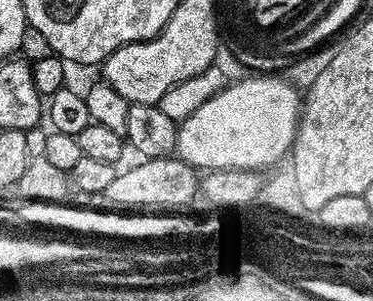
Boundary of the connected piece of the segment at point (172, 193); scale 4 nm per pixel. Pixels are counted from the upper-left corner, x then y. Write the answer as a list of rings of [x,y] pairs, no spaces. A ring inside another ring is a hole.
[[[179,156],[171,157],[149,157],[147,159],[137,160],[137,165],[132,165],[129,169],[121,168],[116,177],[106,187],[102,197],[109,206],[115,207],[120,211],[180,211],[183,205],[191,206],[195,202],[198,192],[198,173],[191,165],[180,160]]]

